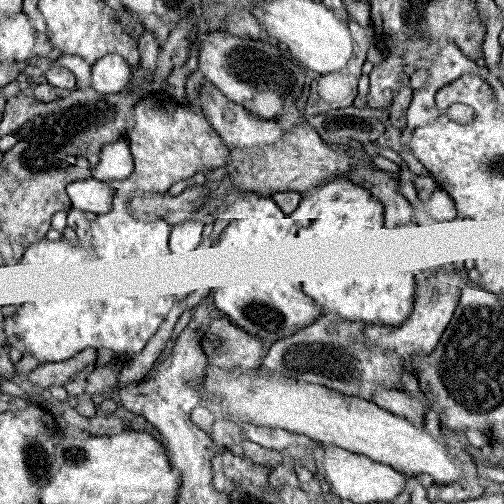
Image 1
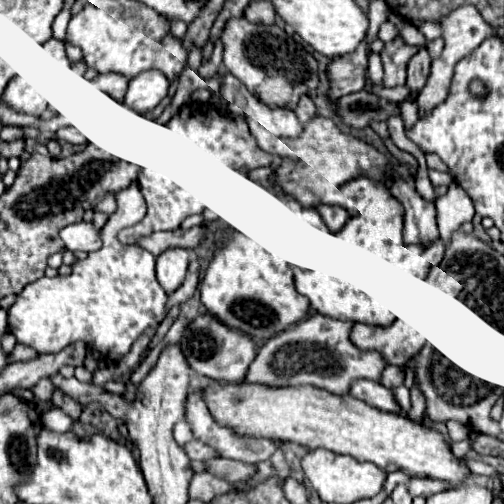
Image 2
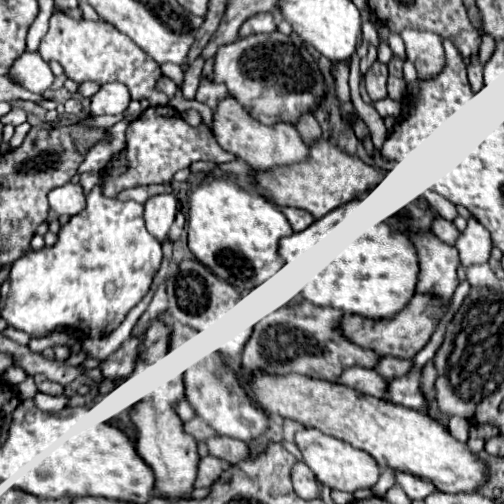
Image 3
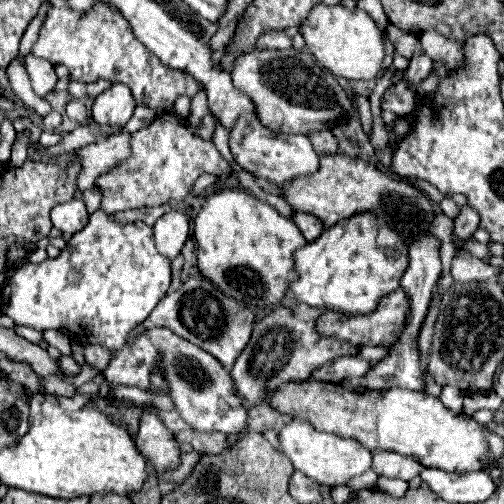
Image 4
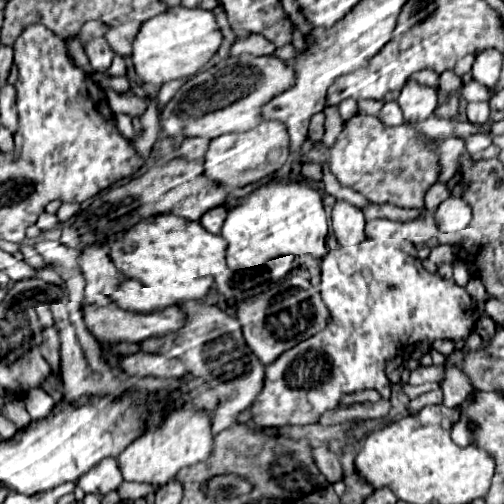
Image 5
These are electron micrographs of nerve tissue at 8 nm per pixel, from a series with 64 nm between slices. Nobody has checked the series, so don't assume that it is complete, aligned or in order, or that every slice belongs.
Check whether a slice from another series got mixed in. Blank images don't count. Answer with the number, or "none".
none

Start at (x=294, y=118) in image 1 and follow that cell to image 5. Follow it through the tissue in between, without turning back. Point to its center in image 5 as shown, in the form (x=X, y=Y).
(x=195, y=148)

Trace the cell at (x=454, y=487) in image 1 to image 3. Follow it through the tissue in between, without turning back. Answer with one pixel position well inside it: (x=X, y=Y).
(x=415, y=488)

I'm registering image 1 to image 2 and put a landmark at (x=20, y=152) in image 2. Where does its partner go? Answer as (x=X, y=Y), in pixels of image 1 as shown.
(x=8, y=96)

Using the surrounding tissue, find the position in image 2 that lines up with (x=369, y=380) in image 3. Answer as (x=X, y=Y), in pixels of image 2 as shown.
(x=367, y=389)

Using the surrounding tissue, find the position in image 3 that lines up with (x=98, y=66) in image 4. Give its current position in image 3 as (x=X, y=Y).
(x=96, y=69)

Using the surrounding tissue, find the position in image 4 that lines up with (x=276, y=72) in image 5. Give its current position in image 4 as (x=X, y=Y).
(x=256, y=69)

